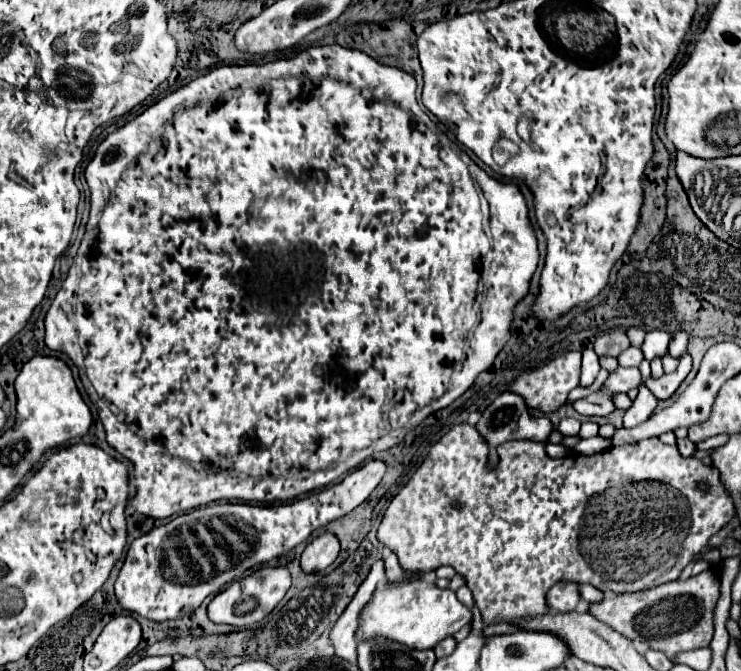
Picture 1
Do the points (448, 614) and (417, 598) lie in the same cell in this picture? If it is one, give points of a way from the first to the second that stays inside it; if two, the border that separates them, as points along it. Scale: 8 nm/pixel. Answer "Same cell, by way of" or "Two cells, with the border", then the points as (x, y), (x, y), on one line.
Same cell, by way of (431, 613)

